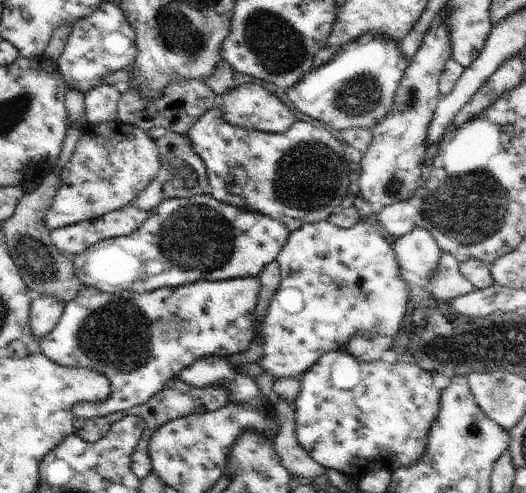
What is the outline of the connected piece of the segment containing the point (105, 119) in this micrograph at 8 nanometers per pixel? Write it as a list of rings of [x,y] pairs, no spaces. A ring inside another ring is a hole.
[[[100,84],[85,94],[87,122],[91,125],[111,123],[118,120],[118,99],[121,93],[114,85]]]

